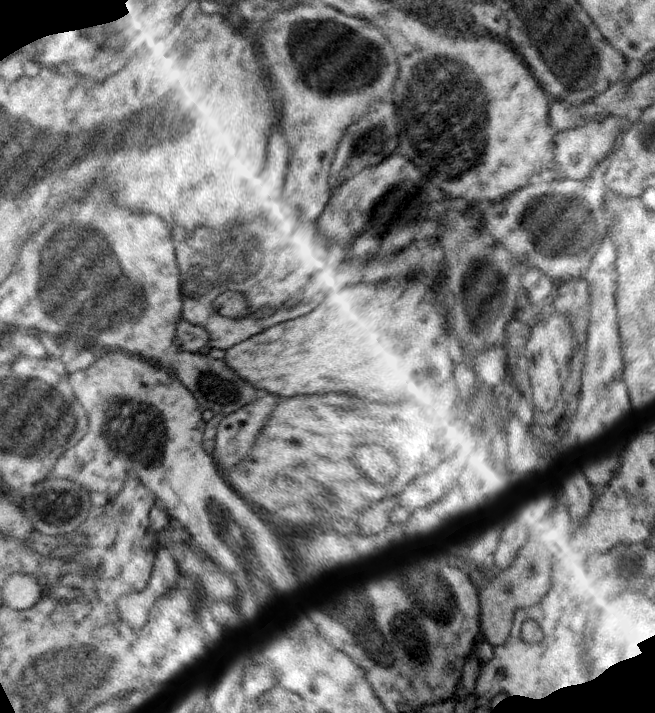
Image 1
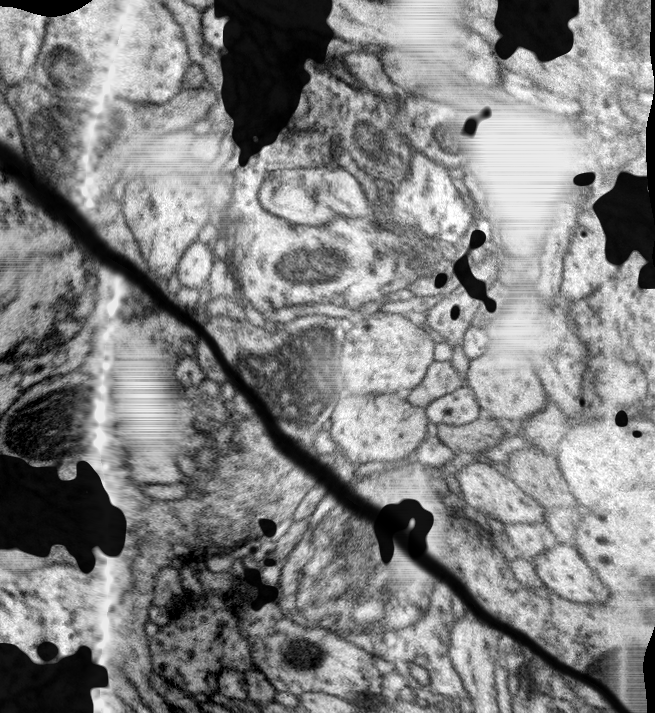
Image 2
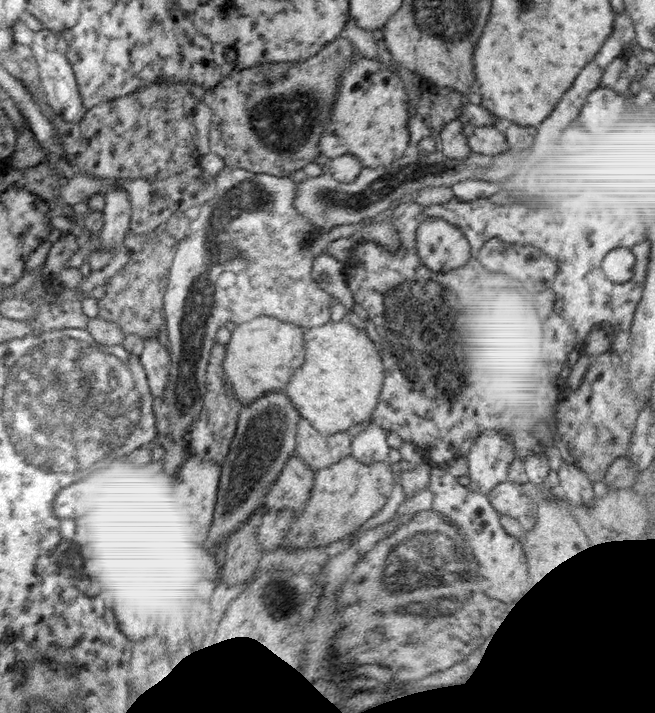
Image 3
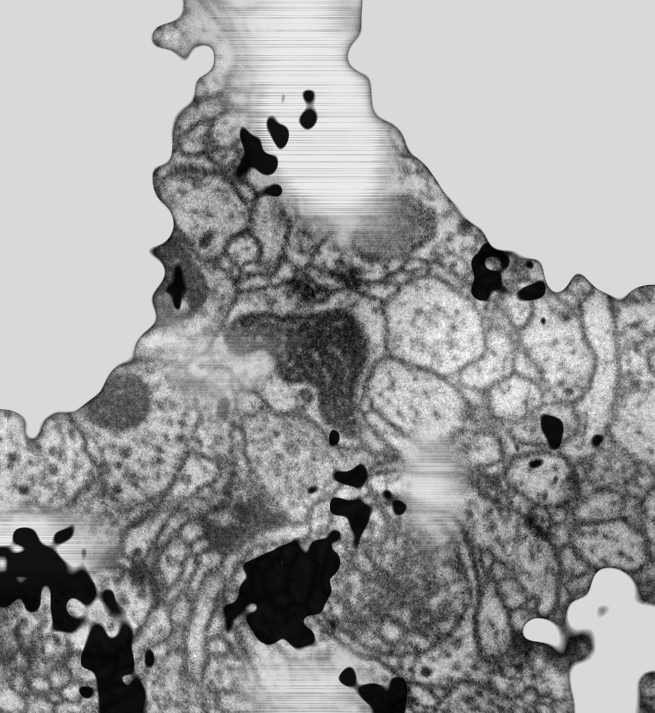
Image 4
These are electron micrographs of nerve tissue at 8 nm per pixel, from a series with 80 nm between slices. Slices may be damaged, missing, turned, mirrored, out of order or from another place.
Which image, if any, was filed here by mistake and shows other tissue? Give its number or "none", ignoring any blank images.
1

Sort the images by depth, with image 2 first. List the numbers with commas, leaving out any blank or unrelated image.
2, 4, 3

